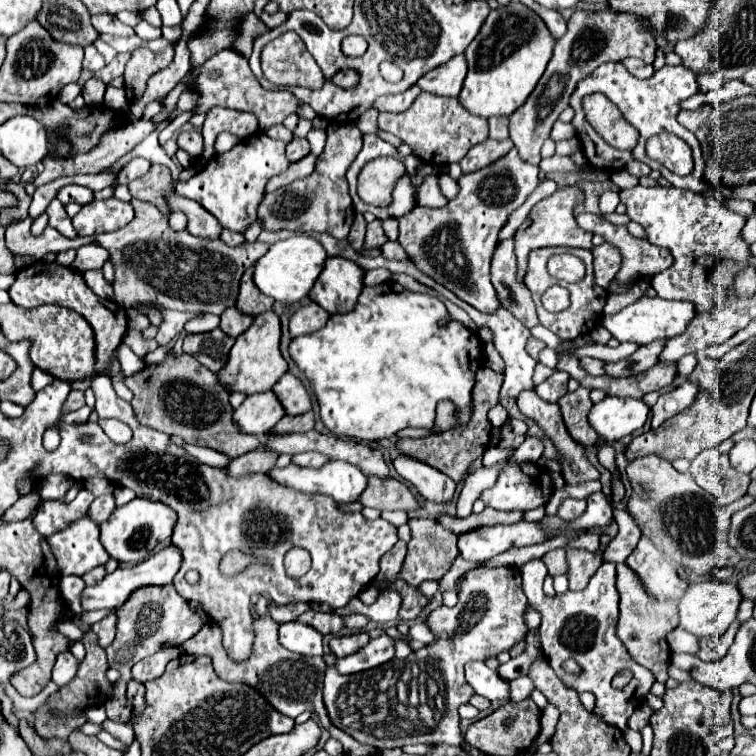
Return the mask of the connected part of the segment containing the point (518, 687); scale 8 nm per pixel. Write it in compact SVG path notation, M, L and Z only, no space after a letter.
M520 676L520 678L512 680L512 682L508 682L508 686L510 686L510 700L512 702L520 702L520 700L528 698L530 692L534 690L534 684L532 684L532 680L528 676Z

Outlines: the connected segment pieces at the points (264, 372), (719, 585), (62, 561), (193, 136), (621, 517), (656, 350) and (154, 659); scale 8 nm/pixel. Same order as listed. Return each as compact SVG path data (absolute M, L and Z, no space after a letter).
M274 310L258 314L254 324L236 338L226 366L218 372L218 378L230 392L256 394L272 390L272 386L288 372L288 364L280 354L280 318Z
M706 580L700 584L692 584L692 586L688 586L688 590L680 602L680 624L682 624L682 628L696 634L698 638L722 636L726 632L726 628L732 624L732 620L736 618L740 602L742 602L742 594L736 584L720 582L720 580Z
M84 514L66 530L48 538L62 574L86 574L88 570L108 562L108 552L100 542L100 524Z
M180 132L178 146L186 150L192 158L198 158L198 154L202 154L202 134L200 132Z
M614 510L614 518L618 518L618 534L614 540L610 540L610 544L604 548L602 558L608 562L624 562L632 550L636 548L638 540L640 540L640 528L634 524L632 516L628 516L628 512L620 512Z
M650 342L648 346L640 346L630 358L620 362L606 362L604 372L612 378L624 378L624 376L636 376L646 372L650 366L656 364L656 358L660 356L660 350L666 342Z
M162 648L158 650L156 654L140 660L134 668L132 668L132 676L140 682L148 682L148 680L156 680L160 678L160 674L164 674L164 668L166 664L172 660L172 658L178 658L180 656L180 650L178 648Z

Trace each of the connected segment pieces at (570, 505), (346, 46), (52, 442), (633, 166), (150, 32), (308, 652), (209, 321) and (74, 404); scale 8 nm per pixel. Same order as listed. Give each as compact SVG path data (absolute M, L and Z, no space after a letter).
M566 498L562 500L560 508L558 508L558 516L562 520L576 520L578 516L582 516L582 512L586 510L586 500L574 500L574 498Z
M348 36L344 42L342 42L342 52L350 58L356 58L356 56L362 56L366 52L368 44L362 36Z
M57 426L47 428L43 436L43 445L47 450L55 450L60 443L60 433Z
M632 160L632 162L628 162L628 164L626 164L626 170L628 170L630 174L634 174L636 178L640 178L640 176L648 176L648 174L650 174L648 164L644 164L644 162L640 162L640 160Z
M141 20L138 25L134 27L134 31L144 40L156 39L162 36L161 28L154 28L144 20Z
M298 620L280 624L280 644L302 656L322 656L322 634Z
M200 314L192 320L188 320L184 328L188 334L204 334L204 332L212 332L214 328L218 328L218 322L220 322L220 318L214 314Z
M70 392L64 404L64 412L74 412L84 406L84 392Z

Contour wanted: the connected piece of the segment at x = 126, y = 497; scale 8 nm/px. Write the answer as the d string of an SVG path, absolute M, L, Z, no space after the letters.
M116 486L113 492L117 507L127 504L136 497L136 494L131 489Z

